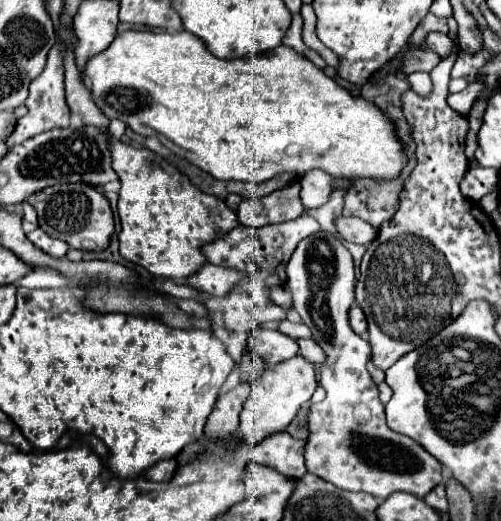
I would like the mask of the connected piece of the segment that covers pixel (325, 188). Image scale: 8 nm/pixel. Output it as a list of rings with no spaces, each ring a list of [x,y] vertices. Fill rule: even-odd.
[[[310,170],[300,180],[300,200],[304,208],[318,208],[328,202],[332,194],[332,176],[324,170]]]

